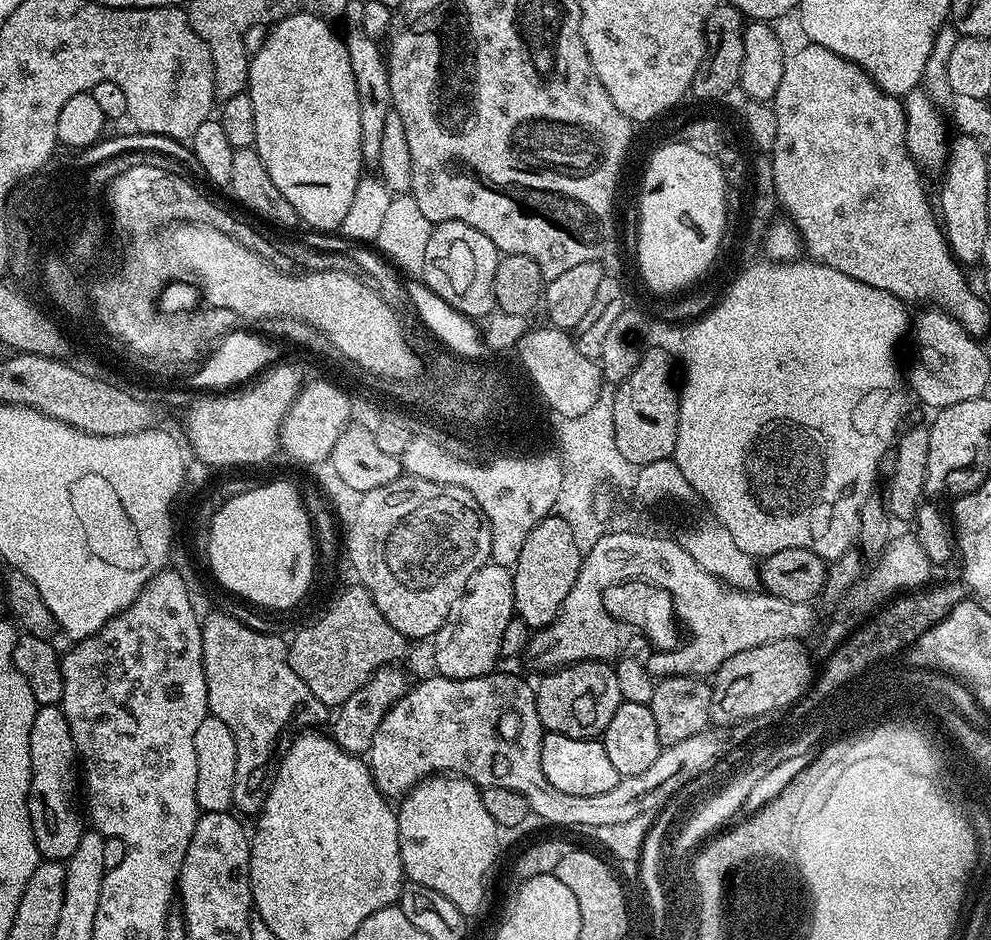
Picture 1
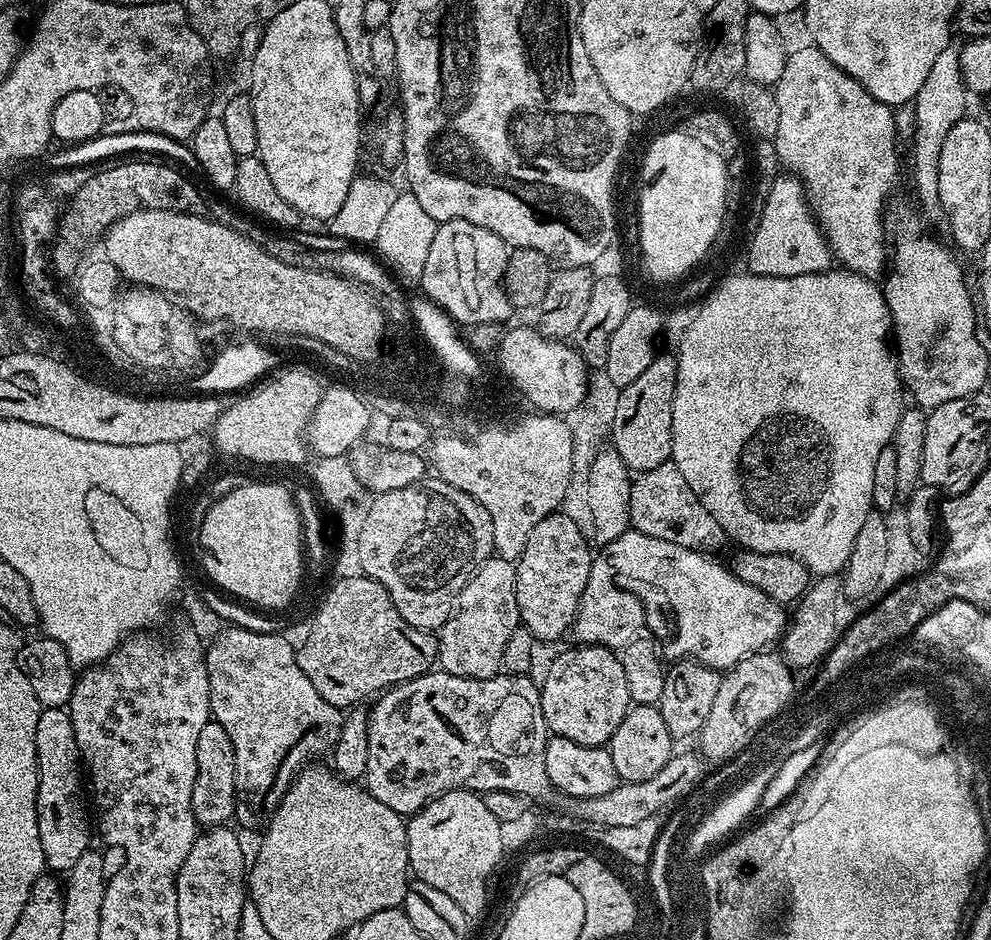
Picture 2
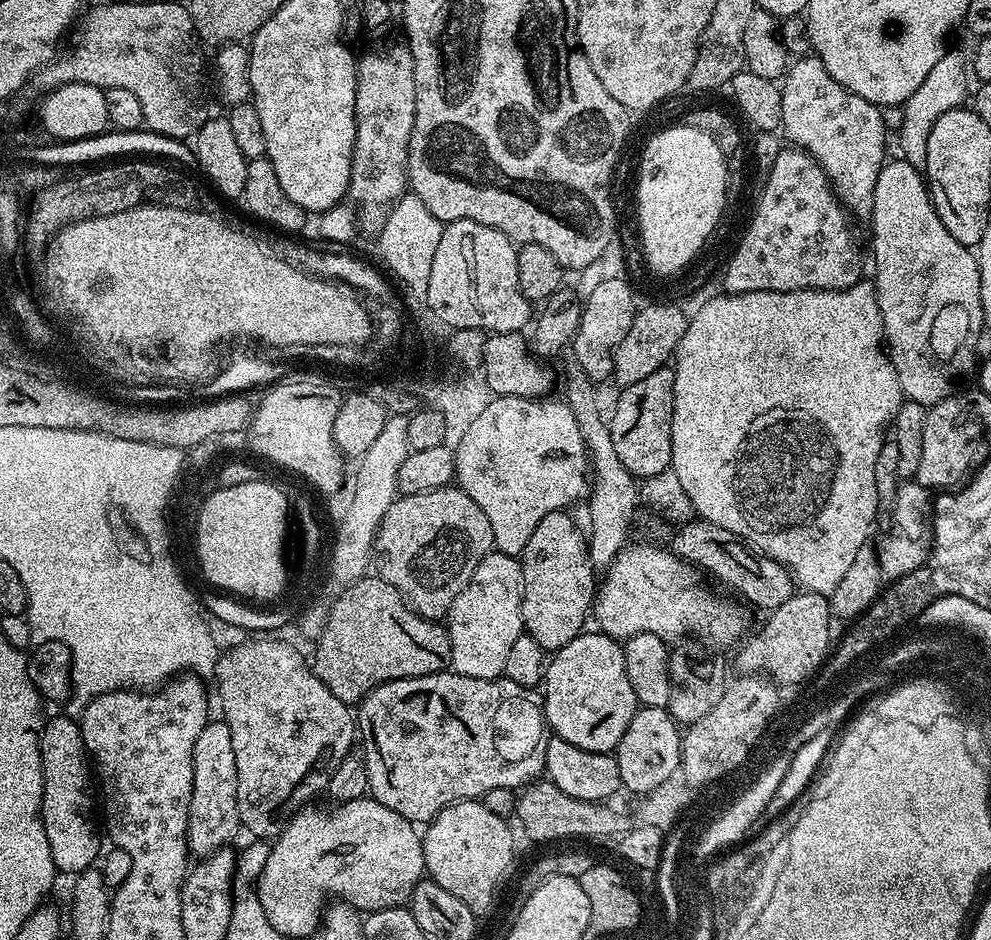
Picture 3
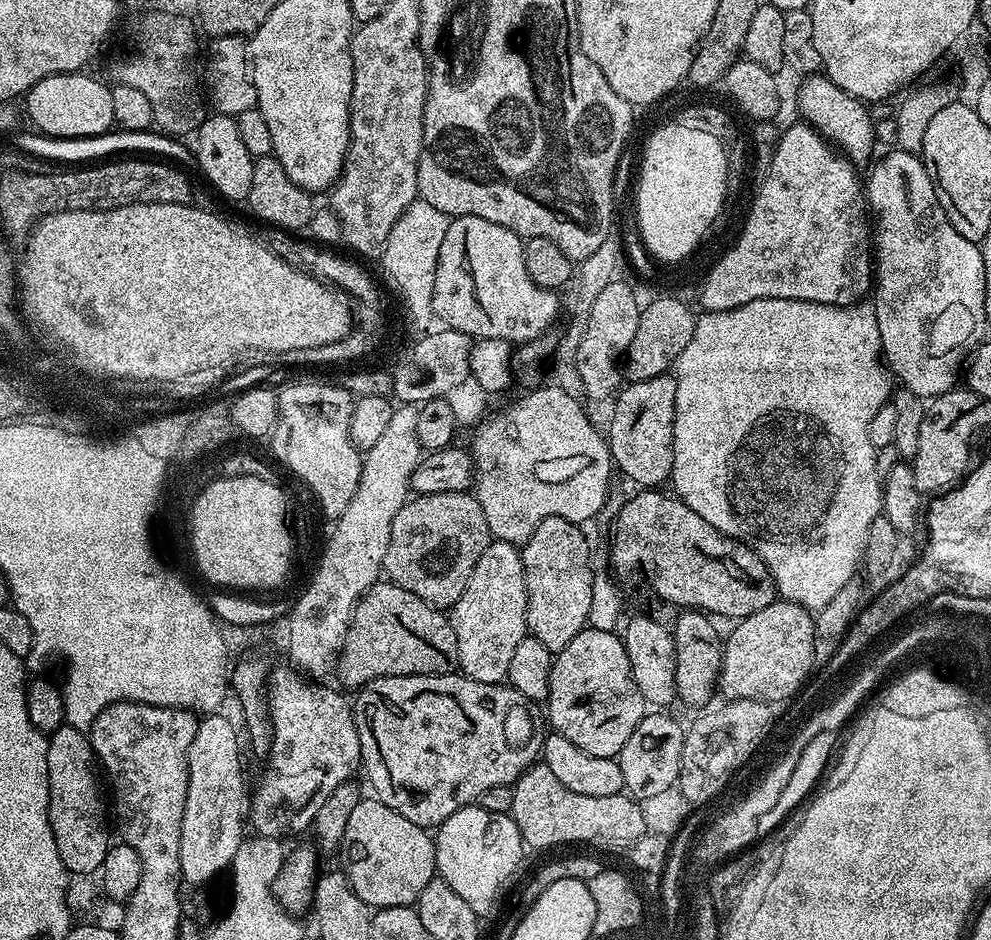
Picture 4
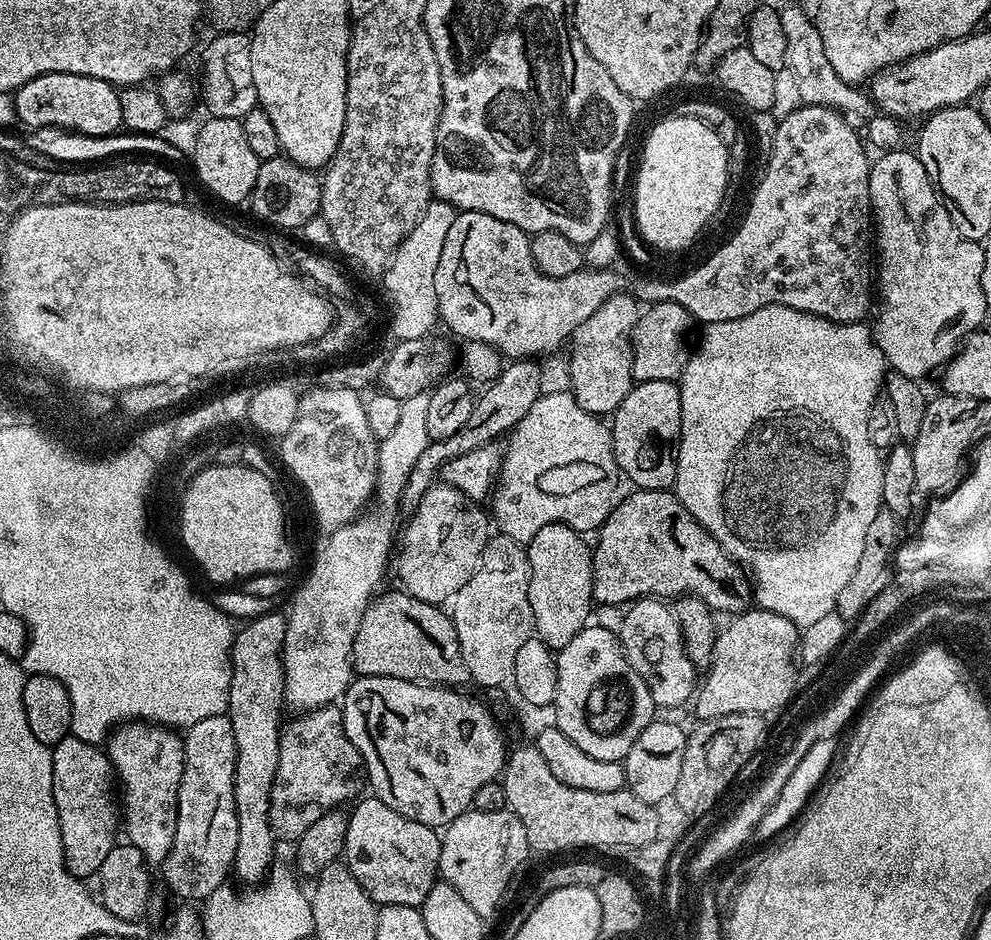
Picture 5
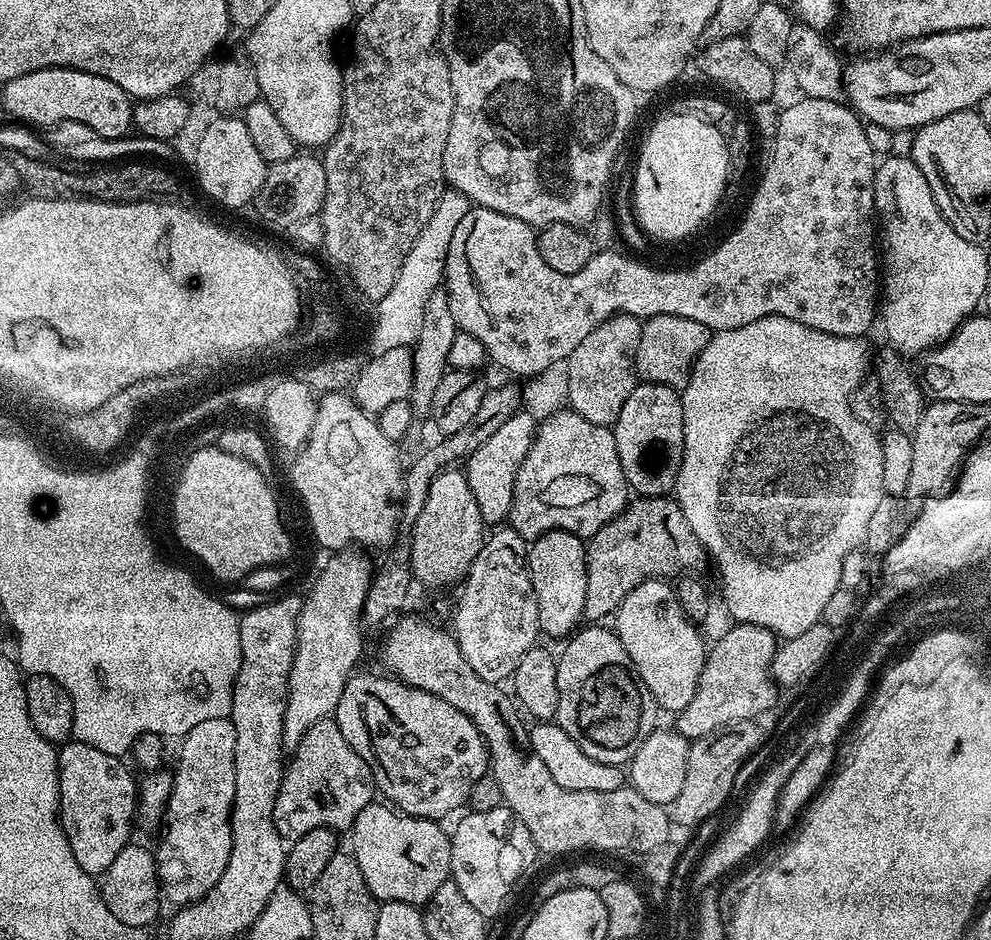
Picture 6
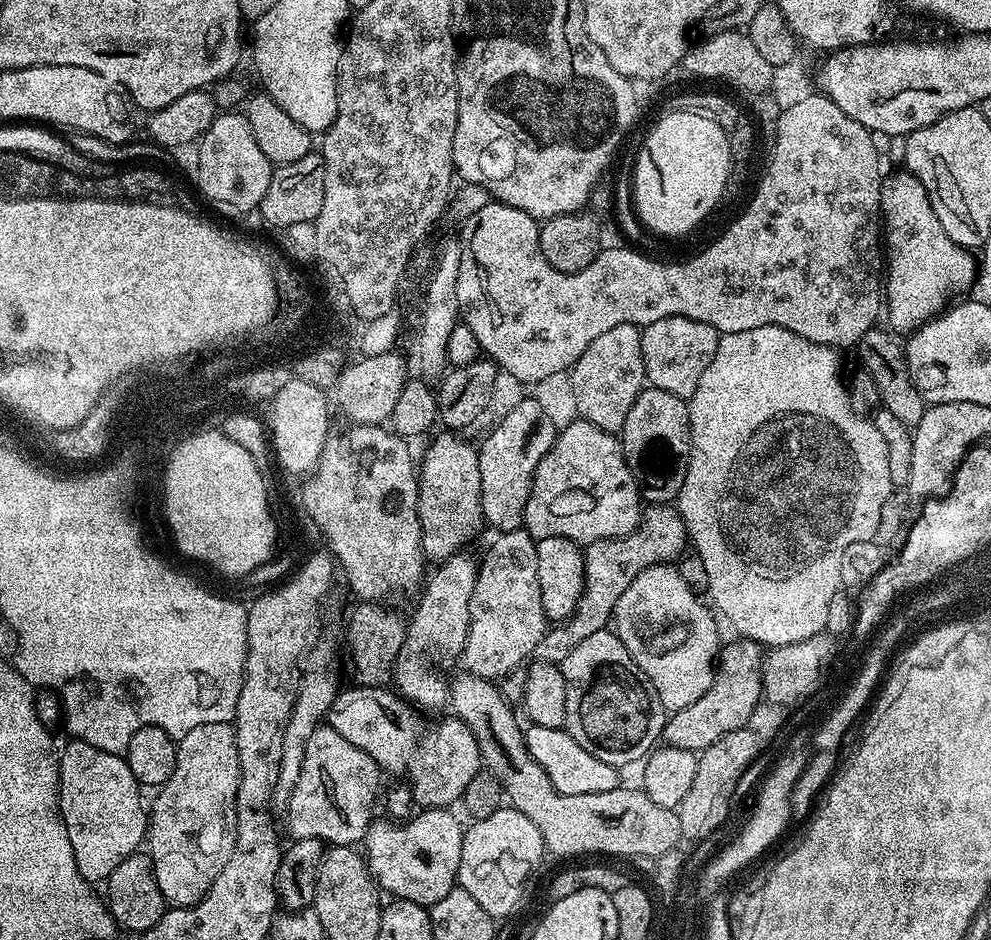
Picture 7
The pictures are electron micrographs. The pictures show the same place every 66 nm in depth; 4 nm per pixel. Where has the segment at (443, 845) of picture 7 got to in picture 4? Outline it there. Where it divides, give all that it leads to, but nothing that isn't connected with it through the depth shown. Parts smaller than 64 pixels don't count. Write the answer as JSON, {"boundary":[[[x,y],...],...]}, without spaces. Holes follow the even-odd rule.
{"boundary":[[[362,798],[358,806],[354,806],[354,814],[350,814],[344,827],[342,848],[345,848],[342,868],[350,877],[352,890],[372,910],[415,905],[422,890],[426,890],[426,882],[437,875],[436,842],[429,829],[419,828],[417,824],[402,818],[402,814],[390,810],[381,800],[375,798]]]}

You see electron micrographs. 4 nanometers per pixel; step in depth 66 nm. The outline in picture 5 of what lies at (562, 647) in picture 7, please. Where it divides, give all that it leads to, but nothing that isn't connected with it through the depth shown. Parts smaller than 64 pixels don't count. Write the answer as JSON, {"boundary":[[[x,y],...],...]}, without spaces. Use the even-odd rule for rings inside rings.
{"boundary":[[[632,490],[628,497],[621,499],[619,503],[613,507],[611,514],[604,519],[598,531],[595,533],[594,547],[592,548],[592,598],[597,605],[615,604],[617,606],[627,606],[633,600],[641,598],[679,598],[682,596],[697,596],[702,598],[702,602],[706,602],[713,613],[728,612],[727,614],[739,614],[749,607],[750,601],[753,599],[754,592],[750,587],[749,577],[746,575],[745,569],[737,564],[731,556],[726,554],[726,550],[722,550],[722,546],[712,535],[704,529],[689,512],[686,506],[682,506],[682,502],[676,497],[675,491],[672,490]]]}

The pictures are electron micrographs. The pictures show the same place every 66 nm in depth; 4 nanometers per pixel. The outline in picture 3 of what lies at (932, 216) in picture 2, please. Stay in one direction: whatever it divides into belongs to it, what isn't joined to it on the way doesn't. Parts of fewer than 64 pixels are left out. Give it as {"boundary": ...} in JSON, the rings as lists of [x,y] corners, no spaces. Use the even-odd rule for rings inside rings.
{"boundary":[[[954,48],[945,51],[938,64],[927,74],[926,80],[922,82],[921,86],[918,86],[918,90],[902,106],[903,120],[898,131],[900,148],[902,150],[900,154],[905,161],[916,169],[924,169],[930,132],[932,132],[938,118],[942,114],[946,114],[948,110],[961,107],[967,101],[965,100],[967,94],[969,97],[968,76],[970,80],[970,72],[967,60],[967,55],[964,56],[962,53],[954,50]]]}

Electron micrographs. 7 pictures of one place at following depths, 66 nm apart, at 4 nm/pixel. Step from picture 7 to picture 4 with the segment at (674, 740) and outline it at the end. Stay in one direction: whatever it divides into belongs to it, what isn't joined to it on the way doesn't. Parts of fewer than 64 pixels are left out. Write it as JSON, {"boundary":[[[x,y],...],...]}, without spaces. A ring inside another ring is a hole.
{"boundary":[[[778,598],[770,606],[765,606],[764,609],[758,610],[758,614],[750,614],[745,616],[742,620],[737,620],[731,625],[732,633],[726,636],[723,641],[724,645],[724,657],[722,658],[722,666],[720,667],[720,682],[718,685],[719,695],[728,700],[763,700],[765,702],[773,702],[772,700],[784,700],[783,702],[788,702],[796,696],[797,693],[804,688],[806,681],[813,675],[814,667],[817,663],[816,658],[816,622],[813,613],[807,608],[802,608],[800,605],[785,600],[783,598]]]}

